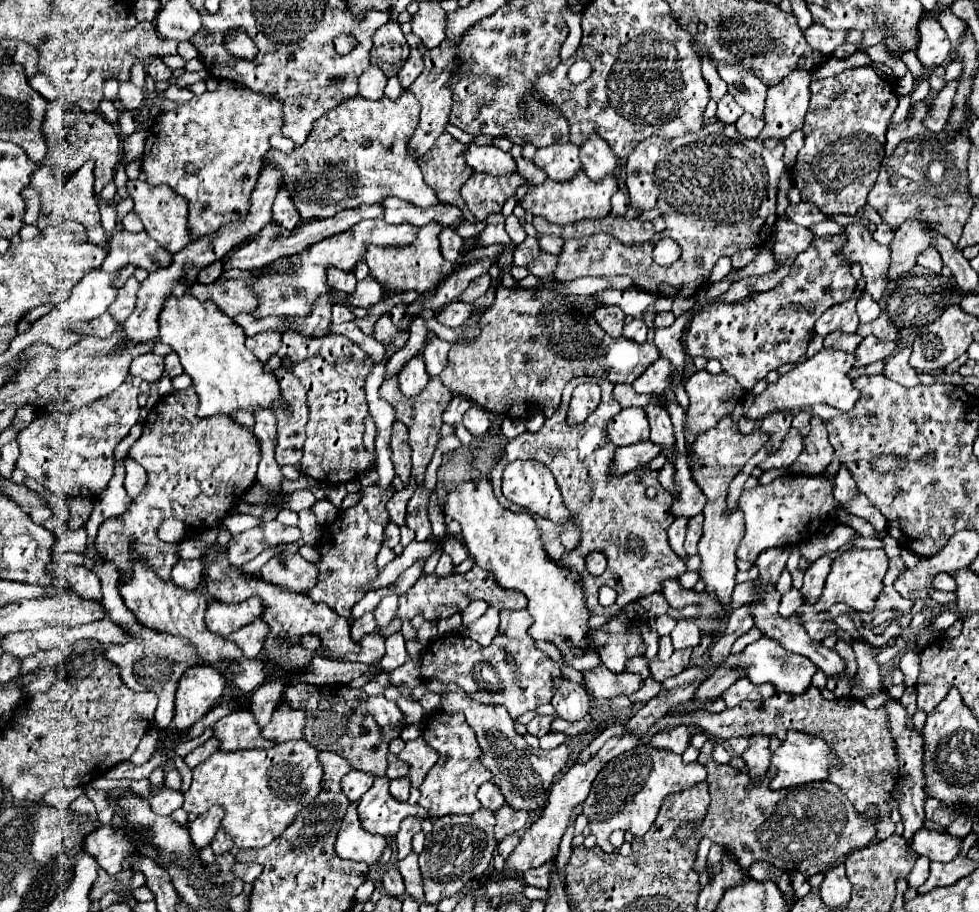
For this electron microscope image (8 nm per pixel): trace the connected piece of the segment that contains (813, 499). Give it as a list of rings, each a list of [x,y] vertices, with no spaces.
[[[826,471],[818,475],[782,475],[774,479],[768,485],[758,485],[756,489],[744,491],[740,495],[740,509],[744,513],[746,523],[746,535],[738,547],[738,559],[754,563],[762,549],[770,547],[782,547],[782,545],[798,545],[800,541],[808,539],[814,531],[818,533],[824,523],[828,521],[830,513],[834,509],[844,509],[848,515],[864,517],[874,525],[876,531],[886,529],[886,519],[874,507],[866,495],[858,493],[848,503],[840,503],[834,499],[834,477],[830,477]]]

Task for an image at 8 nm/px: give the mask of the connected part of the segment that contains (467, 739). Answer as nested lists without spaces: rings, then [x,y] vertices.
[[[434,711],[428,715],[430,719],[424,721],[422,735],[426,743],[438,751],[436,765],[428,771],[426,779],[420,785],[420,799],[418,805],[428,809],[434,819],[456,813],[456,815],[472,815],[480,809],[480,801],[476,799],[476,791],[482,783],[492,779],[492,773],[484,769],[480,763],[482,749],[478,747],[478,741],[474,737],[474,731],[466,725],[464,713],[446,713],[446,711]]]

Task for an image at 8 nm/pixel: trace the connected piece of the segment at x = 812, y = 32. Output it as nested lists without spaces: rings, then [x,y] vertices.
[[[812,23],[810,29],[804,31],[804,35],[806,35],[806,41],[810,43],[810,47],[820,51],[822,55],[832,55],[832,51],[838,45],[842,45],[844,37],[846,37],[844,31],[830,31],[818,23]]]

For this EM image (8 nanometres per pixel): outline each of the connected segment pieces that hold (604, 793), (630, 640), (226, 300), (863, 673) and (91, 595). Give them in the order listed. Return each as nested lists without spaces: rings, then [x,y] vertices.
[[[638,745],[610,759],[600,769],[590,795],[584,801],[584,815],[588,817],[590,829],[596,835],[602,851],[612,853],[614,845],[608,839],[612,831],[622,829],[632,831],[636,837],[642,837],[654,823],[666,795],[690,789],[702,781],[706,781],[706,769],[700,763],[684,763],[680,755],[668,749]]]
[[[622,611],[616,619],[596,629],[592,637],[594,641],[598,641],[600,659],[608,669],[624,669],[626,659],[642,655],[646,651],[646,645],[638,633],[638,621],[630,623],[630,619],[626,619]]]
[[[232,269],[218,277],[218,281],[210,285],[194,283],[190,287],[190,293],[198,301],[214,301],[214,305],[226,313],[228,317],[234,317],[234,307],[254,307],[254,297],[250,289],[246,289],[246,283],[242,277],[250,277],[250,271],[238,271]]]
[[[852,639],[852,647],[858,659],[858,689],[852,689],[852,697],[862,699],[864,695],[876,695],[880,693],[882,681],[880,681],[880,673],[878,673],[878,663],[876,663],[876,655],[884,649],[884,647],[870,647],[860,639]]]
[[[60,563],[56,569],[58,577],[66,577],[70,581],[70,587],[74,589],[74,593],[82,599],[92,599],[92,601],[100,601],[102,599],[102,591],[98,585],[98,577],[94,577],[94,573],[86,567],[80,565],[68,565],[68,563]]]

